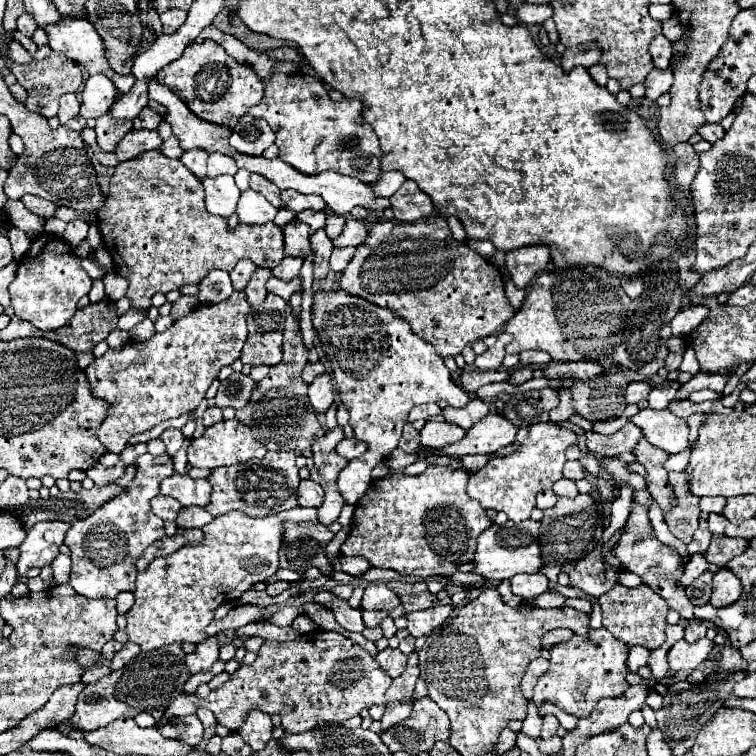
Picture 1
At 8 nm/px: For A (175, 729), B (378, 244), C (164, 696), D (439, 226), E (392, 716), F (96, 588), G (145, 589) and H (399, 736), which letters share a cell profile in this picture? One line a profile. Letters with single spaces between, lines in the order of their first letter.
A
B D
C
E
F
G
H

